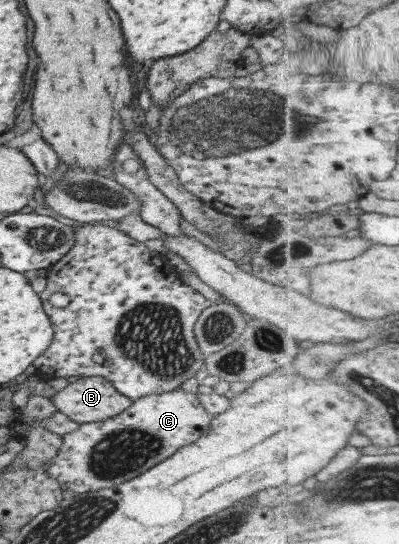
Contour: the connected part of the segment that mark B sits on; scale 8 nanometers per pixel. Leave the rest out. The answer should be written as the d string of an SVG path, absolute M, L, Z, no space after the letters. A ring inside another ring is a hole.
M99 375L79 376L63 389L55 391L50 400L57 411L79 425L105 421L133 402L119 394L108 380Z

